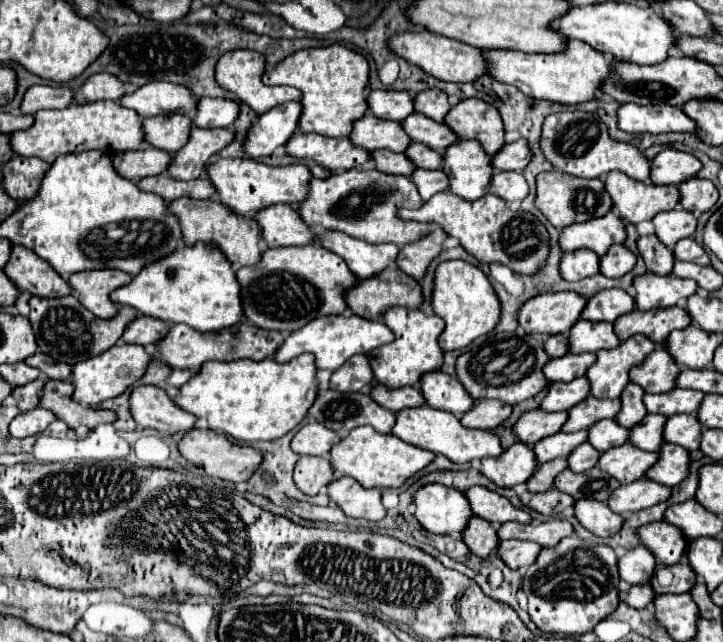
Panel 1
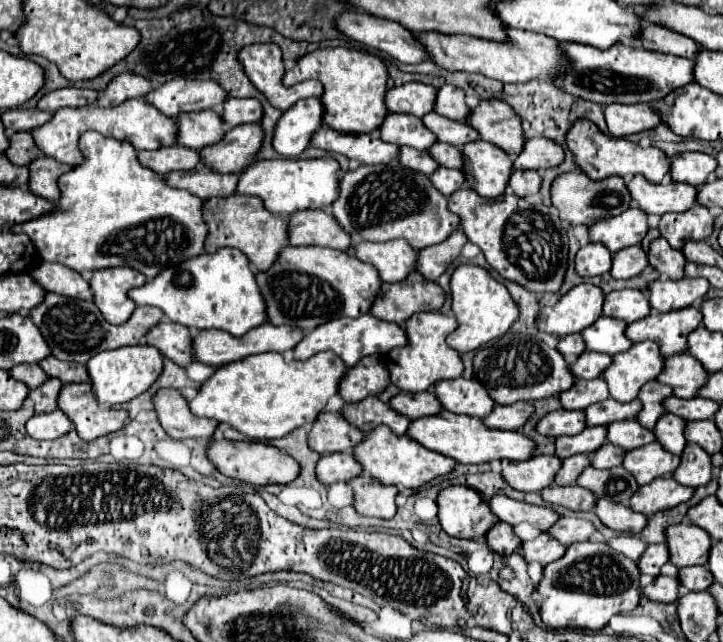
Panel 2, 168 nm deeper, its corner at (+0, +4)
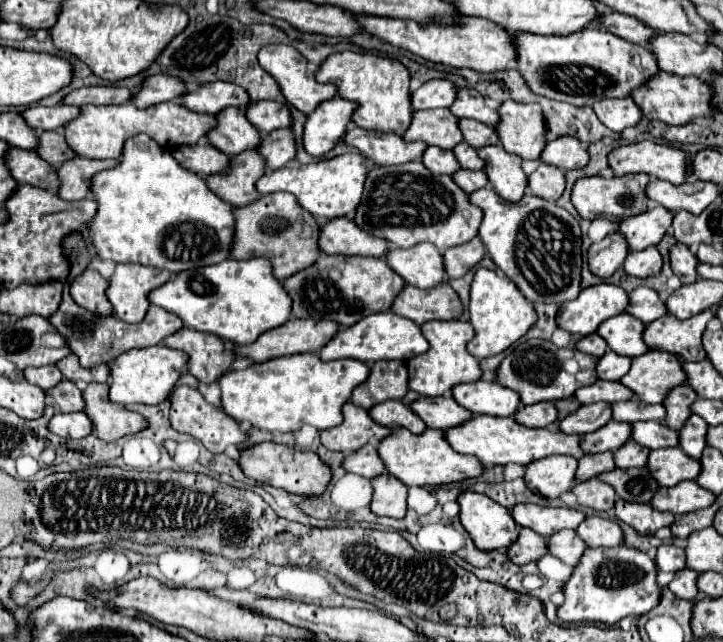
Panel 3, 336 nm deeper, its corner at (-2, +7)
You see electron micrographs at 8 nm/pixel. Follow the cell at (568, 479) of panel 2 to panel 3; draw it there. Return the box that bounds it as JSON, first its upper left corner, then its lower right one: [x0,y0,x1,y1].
[575,452,615,480]

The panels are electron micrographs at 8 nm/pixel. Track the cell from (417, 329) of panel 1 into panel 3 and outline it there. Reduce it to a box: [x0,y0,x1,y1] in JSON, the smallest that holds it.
[405,320,481,396]

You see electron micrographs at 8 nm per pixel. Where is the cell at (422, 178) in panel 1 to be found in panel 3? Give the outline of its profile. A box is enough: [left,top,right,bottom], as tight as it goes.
[451,168,487,194]

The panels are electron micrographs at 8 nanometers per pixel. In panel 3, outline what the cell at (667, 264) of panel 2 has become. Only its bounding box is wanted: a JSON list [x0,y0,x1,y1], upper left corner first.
[669,244,697,284]

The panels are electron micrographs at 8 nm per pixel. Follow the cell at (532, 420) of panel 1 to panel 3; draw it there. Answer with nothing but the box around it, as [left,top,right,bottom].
[559,402,611,434]

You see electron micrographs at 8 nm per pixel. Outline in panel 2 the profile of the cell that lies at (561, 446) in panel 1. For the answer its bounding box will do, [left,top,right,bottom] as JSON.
[557,427,607,459]

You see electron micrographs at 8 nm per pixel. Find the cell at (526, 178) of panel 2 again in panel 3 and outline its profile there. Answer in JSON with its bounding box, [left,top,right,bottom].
[527,164,565,200]

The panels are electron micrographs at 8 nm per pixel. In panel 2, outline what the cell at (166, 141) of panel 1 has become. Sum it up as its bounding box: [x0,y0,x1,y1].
[177,111,225,151]

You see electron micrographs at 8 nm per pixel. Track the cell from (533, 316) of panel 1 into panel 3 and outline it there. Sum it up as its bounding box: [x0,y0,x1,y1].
[557,284,627,336]

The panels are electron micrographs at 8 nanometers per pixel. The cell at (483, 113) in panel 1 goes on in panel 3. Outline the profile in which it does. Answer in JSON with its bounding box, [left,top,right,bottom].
[495,102,545,160]

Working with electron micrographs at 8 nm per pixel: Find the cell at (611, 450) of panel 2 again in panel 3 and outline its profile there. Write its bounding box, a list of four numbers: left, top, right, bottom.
[613,440,649,468]

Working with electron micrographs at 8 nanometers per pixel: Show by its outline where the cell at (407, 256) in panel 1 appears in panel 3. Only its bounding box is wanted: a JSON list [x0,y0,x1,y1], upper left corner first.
[443,236,485,278]

